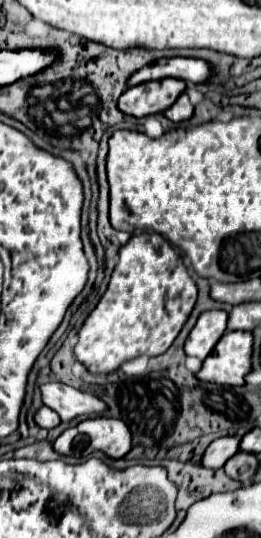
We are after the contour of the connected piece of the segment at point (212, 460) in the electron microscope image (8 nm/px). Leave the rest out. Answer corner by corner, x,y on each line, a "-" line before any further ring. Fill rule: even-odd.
221,437
221,439
215,439
205,455
203,455
203,467
209,467
209,469
221,469
225,465
227,459
231,459
237,451
239,451
239,443
241,439
239,437

